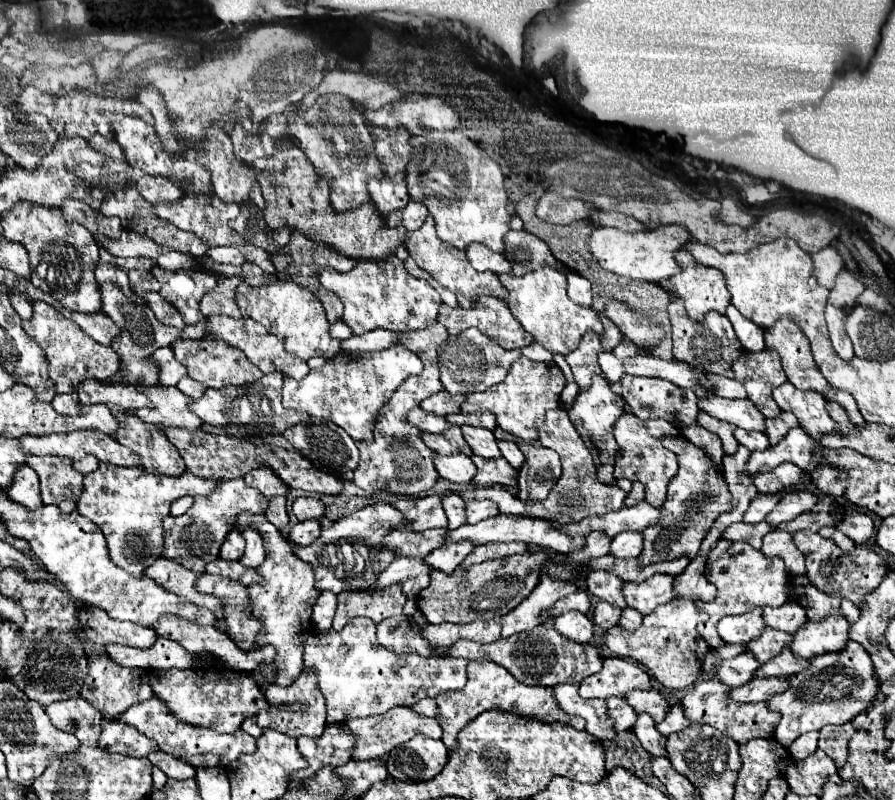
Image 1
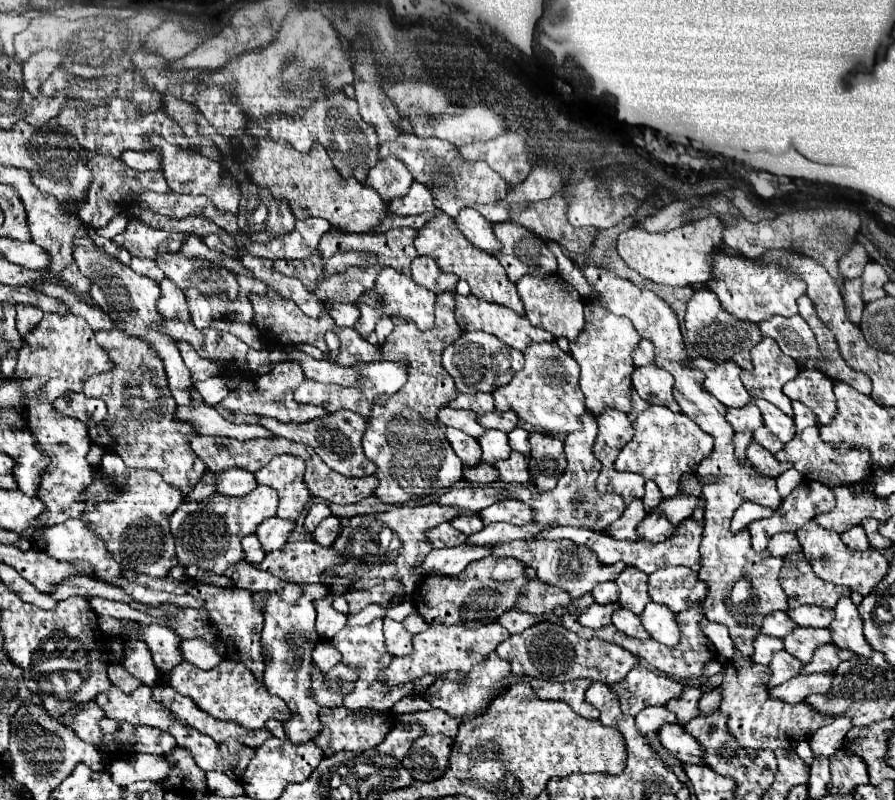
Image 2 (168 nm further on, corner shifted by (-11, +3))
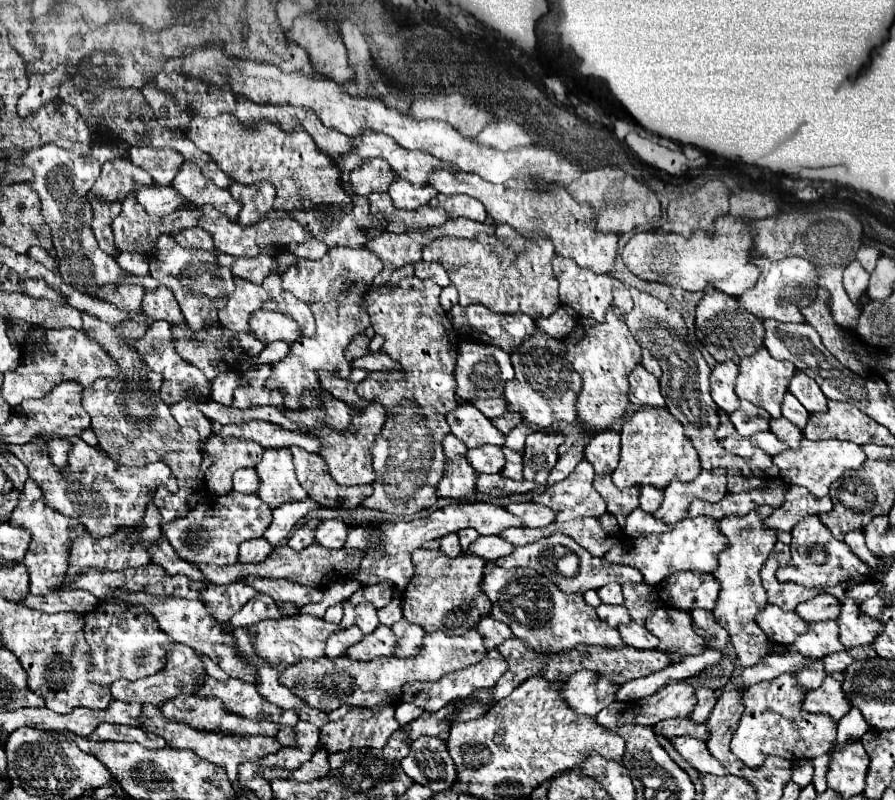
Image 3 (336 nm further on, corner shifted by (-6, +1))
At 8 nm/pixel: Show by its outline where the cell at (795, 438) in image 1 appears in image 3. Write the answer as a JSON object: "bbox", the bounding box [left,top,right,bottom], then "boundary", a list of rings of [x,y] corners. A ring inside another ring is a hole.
{"bbox":[773,439,867,497],"boundary":[[[803,439],[801,447],[795,449],[787,449],[779,455],[773,457],[773,463],[779,467],[779,477],[787,483],[787,485],[803,485],[807,487],[813,497],[825,497],[829,493],[829,485],[839,479],[847,469],[859,469],[865,463],[867,455],[863,453],[863,449],[855,443],[849,441],[839,441],[839,439],[827,439],[827,441],[809,441]]]}

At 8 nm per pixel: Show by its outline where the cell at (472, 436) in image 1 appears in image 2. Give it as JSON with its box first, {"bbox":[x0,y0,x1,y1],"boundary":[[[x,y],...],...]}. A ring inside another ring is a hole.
{"bbox":[478,429,510,463],"boundary":[[[486,429],[486,433],[478,439],[484,455],[482,455],[482,461],[484,463],[496,463],[500,459],[508,459],[510,457],[510,445],[508,445],[508,437],[506,433],[502,431],[496,431],[496,429]]]}

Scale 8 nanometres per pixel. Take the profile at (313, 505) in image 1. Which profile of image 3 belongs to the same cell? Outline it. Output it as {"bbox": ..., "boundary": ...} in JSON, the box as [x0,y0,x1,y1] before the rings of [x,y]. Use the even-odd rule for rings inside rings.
{"bbox":[289,519,319,551],"boundary":[[[309,519],[309,521],[305,521],[303,525],[299,525],[295,531],[293,531],[293,535],[291,535],[291,539],[289,539],[289,547],[291,549],[295,549],[295,551],[301,551],[301,549],[305,549],[305,547],[309,547],[311,543],[315,543],[315,527],[319,525],[319,521],[317,519]]]}

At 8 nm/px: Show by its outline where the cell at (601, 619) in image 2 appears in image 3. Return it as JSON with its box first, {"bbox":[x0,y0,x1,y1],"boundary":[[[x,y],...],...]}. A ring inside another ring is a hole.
{"bbox":[597,605,631,627],"boundary":[[[601,605],[601,607],[597,607],[597,615],[611,627],[631,623],[631,615],[627,613],[627,607],[623,607],[623,605]]]}

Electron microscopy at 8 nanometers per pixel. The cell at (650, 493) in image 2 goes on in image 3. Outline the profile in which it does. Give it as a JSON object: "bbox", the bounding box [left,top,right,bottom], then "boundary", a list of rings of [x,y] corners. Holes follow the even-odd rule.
{"bbox":[641,485,663,513],"boundary":[[[651,485],[641,487],[641,509],[647,513],[655,513],[655,509],[659,509],[659,505],[663,503],[663,491],[655,489]]]}

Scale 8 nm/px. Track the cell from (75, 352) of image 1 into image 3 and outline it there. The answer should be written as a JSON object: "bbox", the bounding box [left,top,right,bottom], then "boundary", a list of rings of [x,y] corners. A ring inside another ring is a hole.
{"bbox":[3,329,119,407],"boundary":[[[47,329],[45,331],[47,347],[45,351],[37,351],[35,355],[25,355],[21,365],[13,369],[11,373],[5,373],[3,381],[3,397],[5,401],[15,407],[25,399],[41,399],[45,397],[57,383],[61,381],[77,381],[85,387],[91,387],[95,379],[107,377],[113,379],[119,373],[119,365],[109,357],[99,343],[91,341],[83,331],[79,329]]]}

